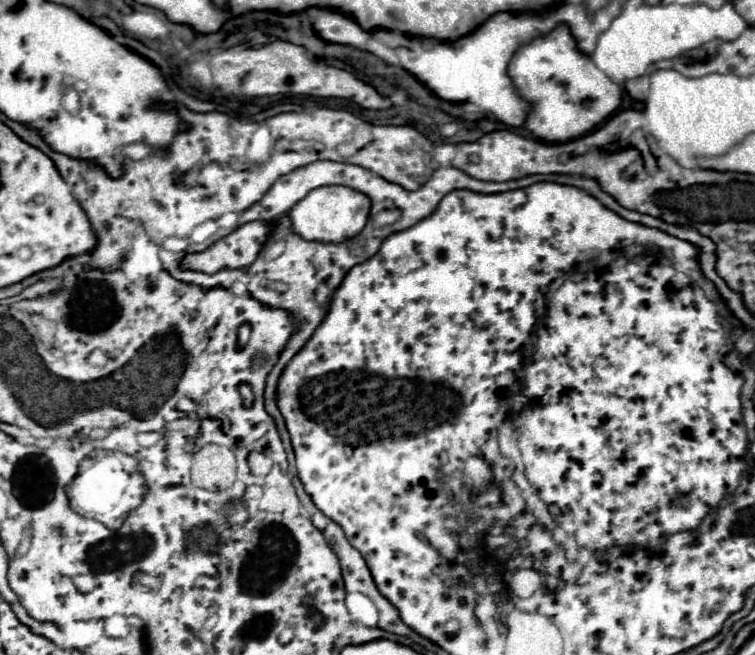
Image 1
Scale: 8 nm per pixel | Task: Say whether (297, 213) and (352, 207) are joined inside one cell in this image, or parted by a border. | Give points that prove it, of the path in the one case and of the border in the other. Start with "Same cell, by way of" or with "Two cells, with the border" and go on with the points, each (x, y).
Same cell, by way of (352, 205)

